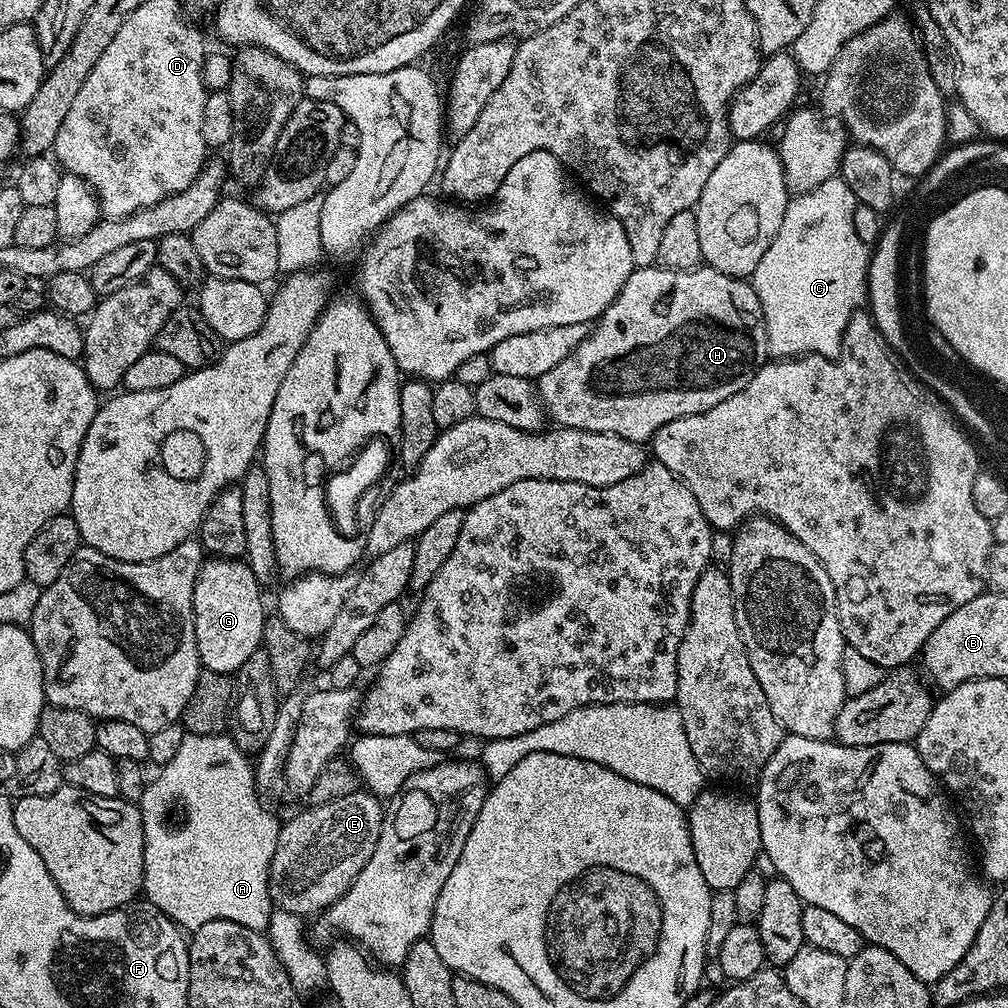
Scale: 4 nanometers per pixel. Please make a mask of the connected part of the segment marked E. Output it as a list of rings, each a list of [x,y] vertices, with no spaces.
[[[353,790],[325,804],[314,804],[305,809],[293,820],[285,819],[281,823],[278,846],[274,846],[274,858],[270,862],[268,875],[268,893],[273,905],[301,918],[315,917],[350,890],[354,878],[362,874],[362,866],[370,862],[374,846],[378,846],[386,811],[381,797],[367,790]]]

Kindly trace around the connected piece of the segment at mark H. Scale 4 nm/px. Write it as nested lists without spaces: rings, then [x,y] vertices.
[[[659,266],[636,268],[630,274],[630,278],[626,278],[626,282],[614,298],[614,302],[610,302],[608,309],[602,313],[599,320],[595,321],[588,337],[574,351],[566,354],[566,358],[562,358],[562,362],[558,362],[558,366],[554,366],[554,370],[546,370],[546,374],[540,376],[538,395],[547,419],[549,421],[556,420],[552,422],[561,428],[577,428],[583,432],[614,434],[618,438],[626,438],[630,442],[643,445],[645,442],[651,441],[652,435],[662,426],[666,426],[666,422],[674,422],[678,418],[690,414],[702,414],[706,410],[718,406],[718,402],[730,398],[730,394],[738,394],[738,390],[742,390],[742,386],[746,386],[746,382],[750,382],[750,378],[754,378],[756,370],[766,363],[769,356],[762,302],[747,279],[722,274],[707,266],[690,270],[670,270]]]

